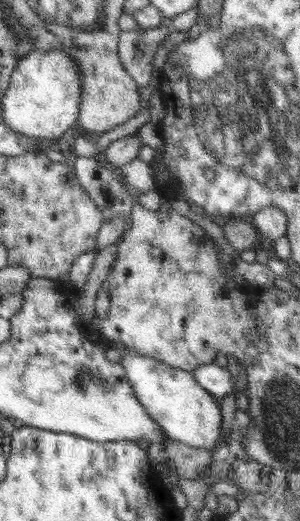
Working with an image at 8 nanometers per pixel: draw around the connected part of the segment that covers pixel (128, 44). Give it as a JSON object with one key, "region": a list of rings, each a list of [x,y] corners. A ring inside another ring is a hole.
{"region":[[[165,23],[157,28],[142,28],[140,32],[121,30],[116,45],[120,62],[138,86],[147,86],[156,80],[153,55],[160,41],[166,40],[171,31],[170,24]]]}

